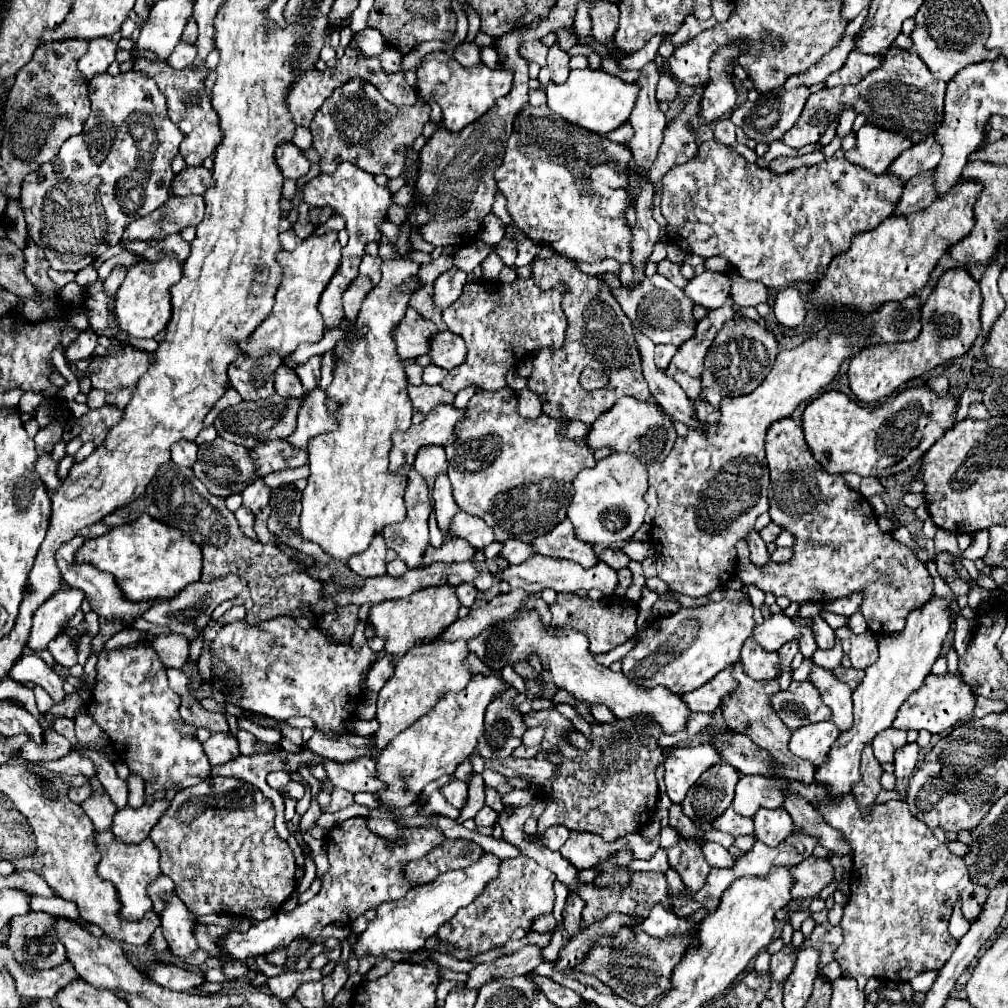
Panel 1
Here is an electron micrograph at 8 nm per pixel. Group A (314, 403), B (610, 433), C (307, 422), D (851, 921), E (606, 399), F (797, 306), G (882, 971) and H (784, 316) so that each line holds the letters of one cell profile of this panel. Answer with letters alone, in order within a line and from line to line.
A C
B
D G
E
F H

